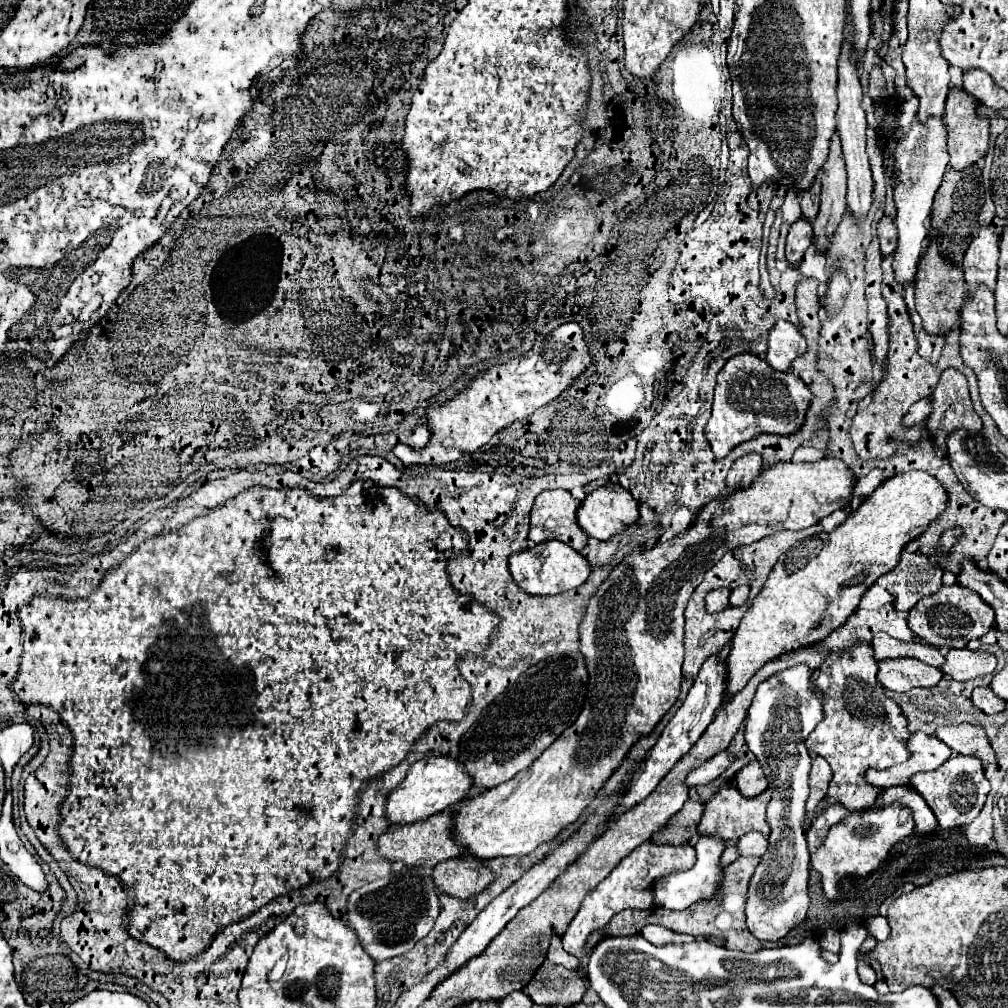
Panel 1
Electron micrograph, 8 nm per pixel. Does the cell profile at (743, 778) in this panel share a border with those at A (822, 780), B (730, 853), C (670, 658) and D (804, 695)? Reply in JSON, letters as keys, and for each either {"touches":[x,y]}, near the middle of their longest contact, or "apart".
{"A":"apart","B":"apart","C":"apart","D":{"touches":[763,771]}}

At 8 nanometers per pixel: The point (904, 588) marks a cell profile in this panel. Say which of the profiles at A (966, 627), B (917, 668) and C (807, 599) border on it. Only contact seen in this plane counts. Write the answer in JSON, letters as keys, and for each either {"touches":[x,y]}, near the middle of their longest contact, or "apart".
{"A":{"touches":[923,598]},"B":"apart","C":{"touches":[892,569]}}

